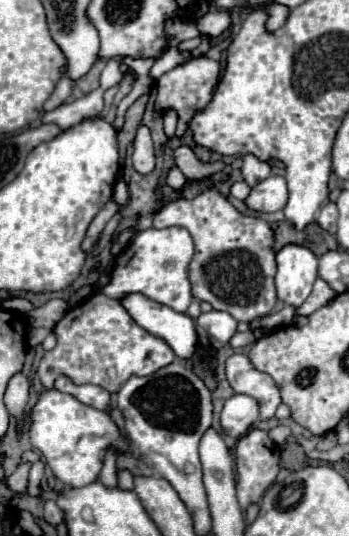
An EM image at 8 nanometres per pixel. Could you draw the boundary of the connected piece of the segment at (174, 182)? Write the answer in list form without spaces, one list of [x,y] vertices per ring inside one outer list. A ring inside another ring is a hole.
[[[172,168],[170,172],[168,172],[168,178],[166,178],[166,184],[170,186],[170,188],[174,188],[176,192],[180,192],[180,190],[184,190],[184,186],[186,186],[186,178],[184,178],[184,174],[178,170],[178,168]]]

